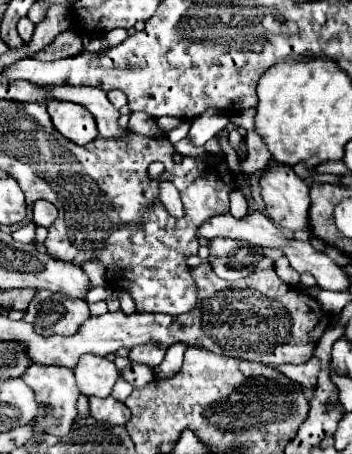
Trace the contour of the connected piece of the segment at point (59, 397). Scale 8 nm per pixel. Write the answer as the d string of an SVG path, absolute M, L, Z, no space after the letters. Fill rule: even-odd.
M31 364L27 372L23 374L23 380L27 386L33 388L37 402L39 402L39 414L35 418L35 430L41 434L55 434L55 436L65 436L71 430L73 418L77 416L77 398L79 398L79 388L75 386L75 376L73 370L61 368L61 366L43 366L43 364ZM51 404L53 414L45 416L41 406Z

